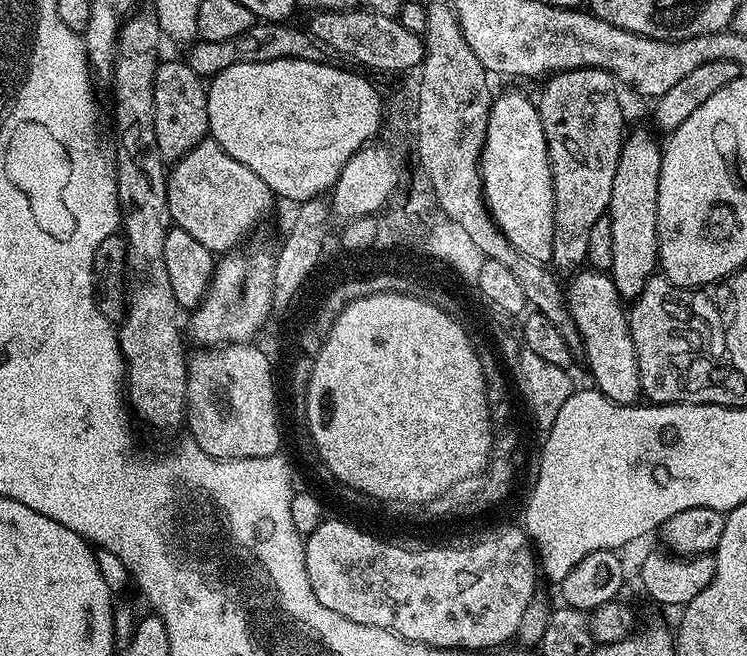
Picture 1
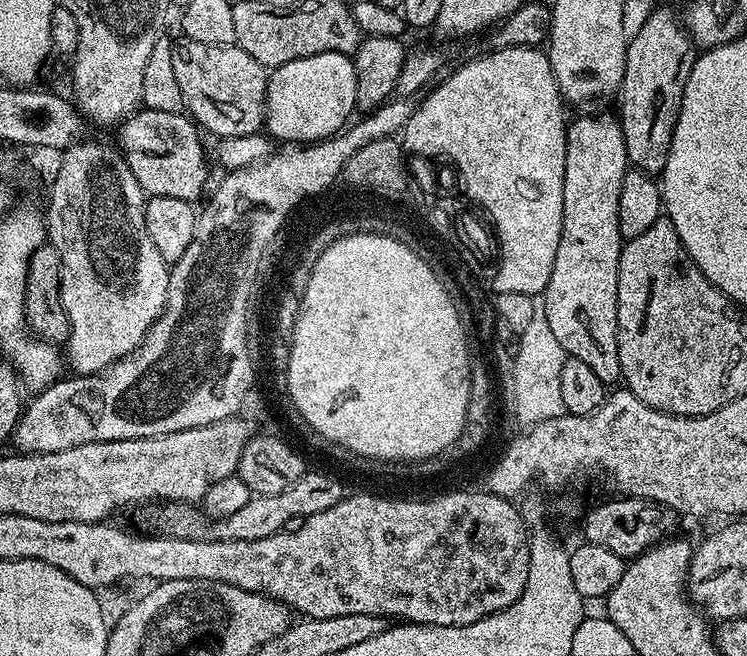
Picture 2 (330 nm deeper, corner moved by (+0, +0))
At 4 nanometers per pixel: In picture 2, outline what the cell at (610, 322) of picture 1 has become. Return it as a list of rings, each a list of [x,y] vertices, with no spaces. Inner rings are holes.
[[[600,112],[597,116],[580,116],[567,125],[568,141],[566,142],[566,178],[564,179],[564,213],[562,214],[562,238],[558,242],[558,254],[554,258],[554,270],[550,274],[550,282],[544,287],[542,299],[546,306],[546,322],[550,322],[550,330],[558,342],[562,342],[568,356],[578,358],[578,362],[586,362],[598,378],[602,378],[605,386],[612,386],[615,380],[621,379],[620,363],[618,362],[618,334],[616,333],[616,303],[618,302],[618,266],[620,265],[620,249],[622,241],[618,230],[618,194],[622,190],[622,178],[630,167],[626,154],[626,142],[622,138],[620,121],[615,115]]]

